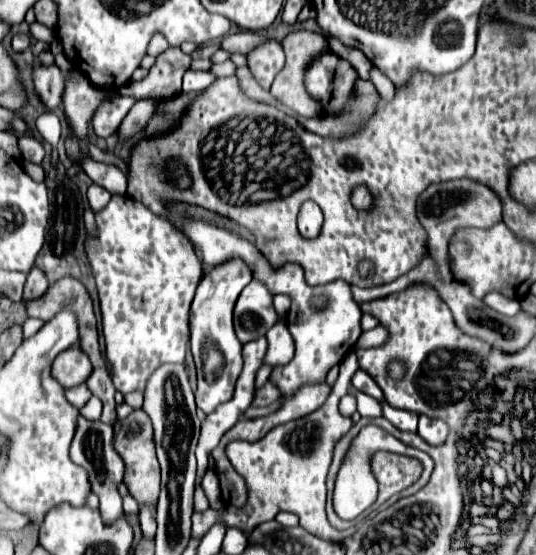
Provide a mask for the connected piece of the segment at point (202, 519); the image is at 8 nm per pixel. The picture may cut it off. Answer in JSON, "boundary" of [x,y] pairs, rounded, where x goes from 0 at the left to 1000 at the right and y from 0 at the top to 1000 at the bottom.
{"boundary":[[[382,919],[382,923],[364,923],[360,926],[360,966],[368,966],[368,969],[375,969],[375,966],[382,966],[382,959],[405,941],[405,937],[412,937],[412,941],[420,941],[420,919],[412,919],[412,923],[405,923],[405,919]]]}

